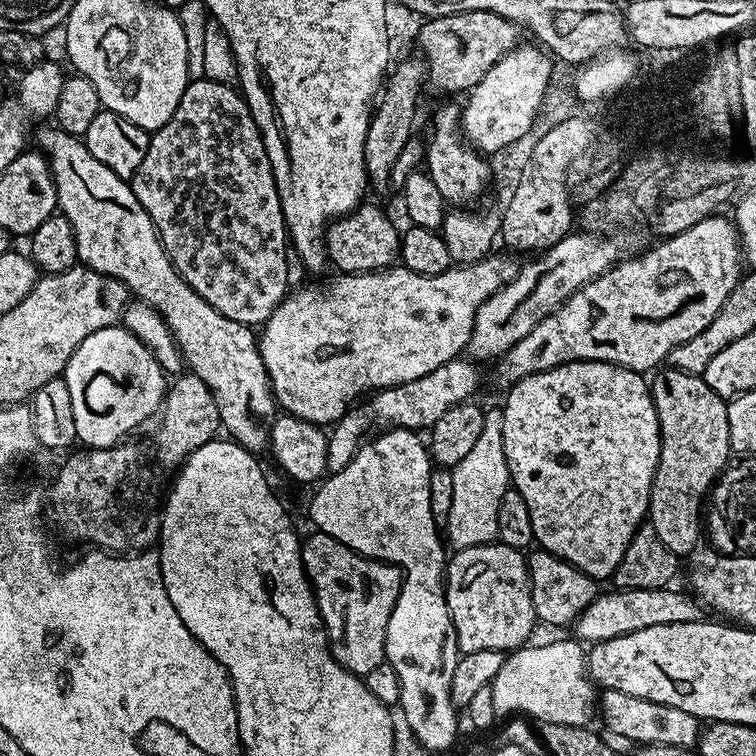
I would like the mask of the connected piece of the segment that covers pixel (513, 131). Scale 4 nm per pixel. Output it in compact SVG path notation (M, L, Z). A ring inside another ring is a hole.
M517 46L513 48L511 52L508 52L486 72L486 76L481 82L469 89L466 98L468 102L467 104L465 102L461 109L461 131L464 133L465 139L477 151L491 156L528 133L532 122L536 117L539 117L546 102L544 98L548 92L548 83L552 80L552 63L554 63L554 60L543 47L535 47L523 48L523 46Z

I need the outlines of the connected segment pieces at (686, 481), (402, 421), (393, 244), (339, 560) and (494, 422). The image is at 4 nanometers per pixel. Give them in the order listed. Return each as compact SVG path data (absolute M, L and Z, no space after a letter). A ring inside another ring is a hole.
M671 366L661 367L655 373L651 377L650 387L654 410L660 423L660 457L650 490L646 520L654 534L662 538L662 546L666 546L677 558L685 558L695 550L696 543L702 540L702 509L712 491L712 485L730 463L728 405L725 397L714 394L714 390L706 386L703 375L683 372Z
M457 358L438 366L438 370L430 370L430 374L422 374L422 378L414 378L410 382L402 382L393 388L379 389L371 397L365 408L353 407L344 416L331 425L328 438L328 472L342 470L356 456L360 445L365 443L369 435L368 427L377 424L377 429L407 428L409 430L430 430L446 410L455 404L471 401L480 384L480 372L477 365L468 358Z
M361 203L359 208L349 212L346 216L341 216L328 225L324 234L324 247L329 261L337 264L339 271L344 274L354 272L375 272L377 270L387 270L397 263L400 255L401 229L392 225L392 220L376 204Z
M319 530L313 533L313 536L303 537L300 557L312 584L312 592L316 595L325 632L340 632L340 644L333 643L330 651L346 671L366 677L370 670L385 663L386 626L390 622L394 602L398 602L402 573L395 564L359 556L350 550L350 546L342 546L338 538L330 538L330 534Z
M489 407L484 414L484 429L478 443L470 449L466 458L462 458L462 462L458 462L456 468L451 469L454 478L454 502L450 502L446 540L451 547L453 544L453 549L491 544L498 537L498 502L502 502L502 494L506 494L510 487L502 438L503 425L503 411L499 407Z

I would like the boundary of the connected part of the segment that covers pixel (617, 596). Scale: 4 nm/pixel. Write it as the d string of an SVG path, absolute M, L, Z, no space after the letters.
M675 587L630 590L616 588L612 592L601 591L586 610L576 619L574 636L585 645L601 644L622 634L634 634L634 630L646 630L646 626L670 626L678 622L694 622L701 619L702 605L687 591L675 592Z

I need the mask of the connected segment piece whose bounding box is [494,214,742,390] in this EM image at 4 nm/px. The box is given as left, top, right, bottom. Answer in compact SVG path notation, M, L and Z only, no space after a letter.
M724 214L708 216L698 222L698 226L690 226L690 230L682 230L677 236L656 242L660 244L654 245L645 256L625 258L608 272L581 286L563 306L542 318L542 322L522 338L522 342L495 361L497 386L507 390L530 374L545 372L575 360L601 360L641 374L659 369L674 346L690 342L694 334L702 334L702 330L714 322L718 310L722 310L726 298L730 298L741 278L740 233L736 231L735 223L726 217Z

